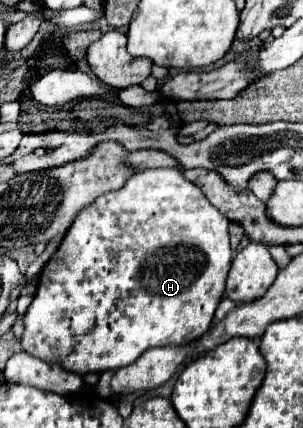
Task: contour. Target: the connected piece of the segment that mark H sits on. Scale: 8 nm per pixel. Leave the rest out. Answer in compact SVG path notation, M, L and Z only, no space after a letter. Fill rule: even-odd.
M166 167L166 169L144 169L136 171L122 189L110 191L106 195L100 195L94 203L86 205L74 223L70 225L68 233L64 235L58 251L50 257L50 261L44 265L42 273L38 275L38 287L34 293L34 299L24 313L24 335L22 335L22 349L26 353L32 353L34 357L40 357L42 361L58 361L58 365L64 365L64 369L70 369L72 373L102 373L108 369L120 369L136 361L144 351L152 347L164 347L164 345L186 345L200 335L204 335L210 325L214 311L224 295L226 275L230 271L232 261L232 249L228 241L228 217L224 217L210 201L204 197L202 189L190 183L182 175L182 167Z

